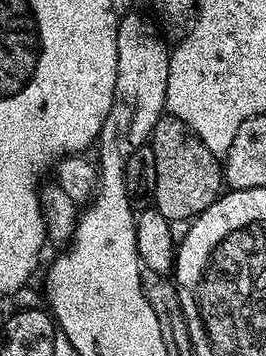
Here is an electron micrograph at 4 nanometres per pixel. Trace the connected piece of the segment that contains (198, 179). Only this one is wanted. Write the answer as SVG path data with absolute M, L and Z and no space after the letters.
M163 115L150 133L148 142L152 155L156 159L156 191L154 192L153 208L158 209L164 219L172 221L190 221L199 217L203 211L217 201L224 192L224 165L219 154L208 151L204 143L180 119Z

